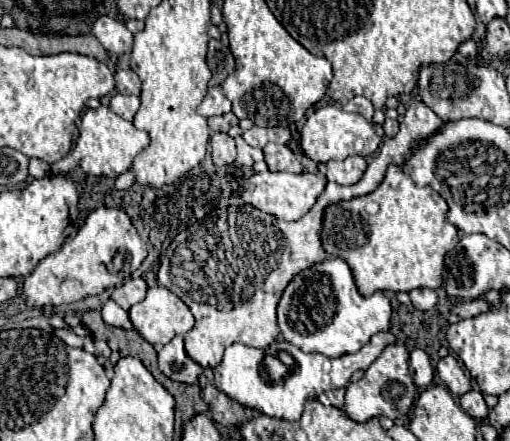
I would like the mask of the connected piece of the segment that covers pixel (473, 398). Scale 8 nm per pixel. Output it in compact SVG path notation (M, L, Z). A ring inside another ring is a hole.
M468 391L466 395L462 395L460 397L460 407L468 415L472 415L476 419L484 419L490 413L490 407L486 405L486 401L484 401L484 397L482 397L480 391Z

